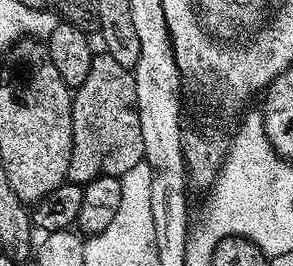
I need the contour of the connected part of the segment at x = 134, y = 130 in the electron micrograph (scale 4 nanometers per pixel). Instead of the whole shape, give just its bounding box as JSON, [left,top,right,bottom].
[67,53,145,185]

